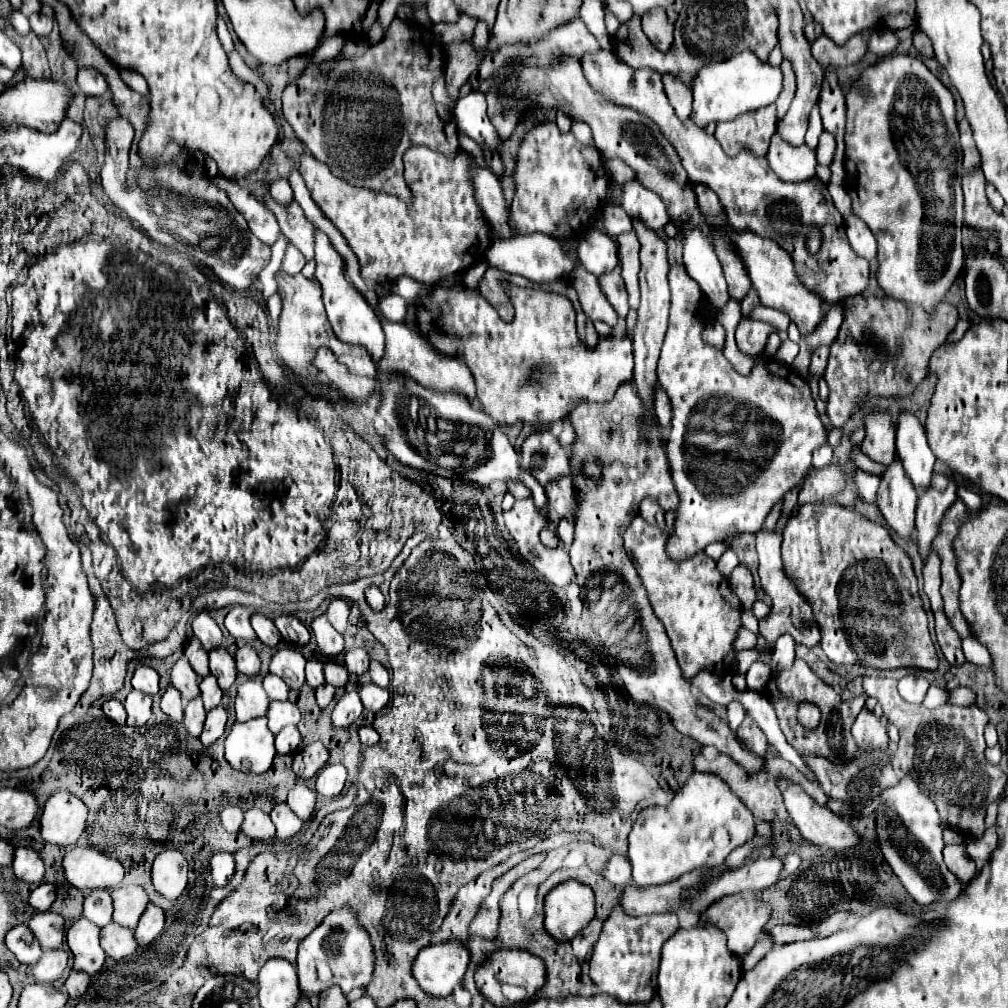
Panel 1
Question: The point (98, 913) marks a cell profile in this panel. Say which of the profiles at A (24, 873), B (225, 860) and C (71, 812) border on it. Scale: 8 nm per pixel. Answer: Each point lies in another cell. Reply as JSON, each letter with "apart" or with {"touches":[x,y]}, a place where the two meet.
{"A":"apart","B":"apart","C":"apart"}

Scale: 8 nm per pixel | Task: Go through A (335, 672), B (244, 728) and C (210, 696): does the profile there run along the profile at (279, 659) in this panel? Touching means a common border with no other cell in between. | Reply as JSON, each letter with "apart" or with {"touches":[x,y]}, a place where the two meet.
{"A":"apart","B":"apart","C":"apart"}

